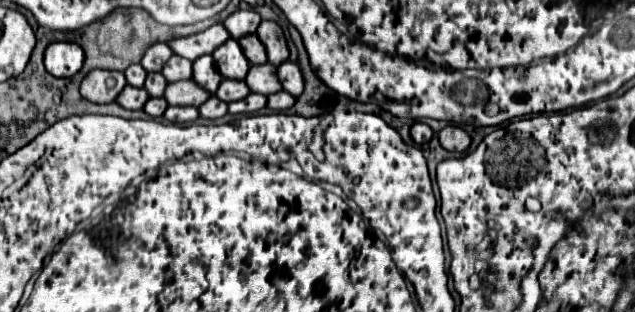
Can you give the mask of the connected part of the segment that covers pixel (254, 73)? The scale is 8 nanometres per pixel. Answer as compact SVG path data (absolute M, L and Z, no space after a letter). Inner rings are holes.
M260 64L260 66L250 66L250 72L246 76L246 84L250 86L252 92L260 94L276 94L282 90L282 84L276 74L276 66L272 64Z

